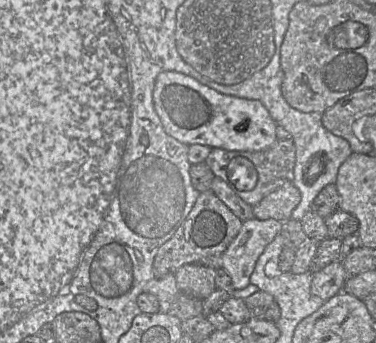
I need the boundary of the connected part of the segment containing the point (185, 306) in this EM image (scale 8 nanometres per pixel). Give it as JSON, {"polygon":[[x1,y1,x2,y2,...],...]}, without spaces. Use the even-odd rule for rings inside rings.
{"polygon":[[175,273,151,279,144,286,144,293,158,299,159,313,175,316,182,322,202,314,202,300,181,292,177,287]]}

